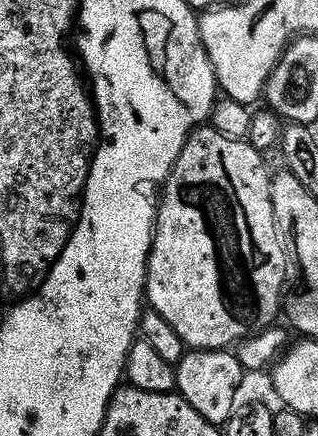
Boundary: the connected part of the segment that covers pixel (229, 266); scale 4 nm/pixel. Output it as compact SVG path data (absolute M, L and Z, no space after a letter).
M198 126L184 142L160 189L154 237L146 259L144 300L191 349L229 349L279 319L286 255L272 210L272 172L262 160L263 153L257 152L249 140L233 140L212 126Z

